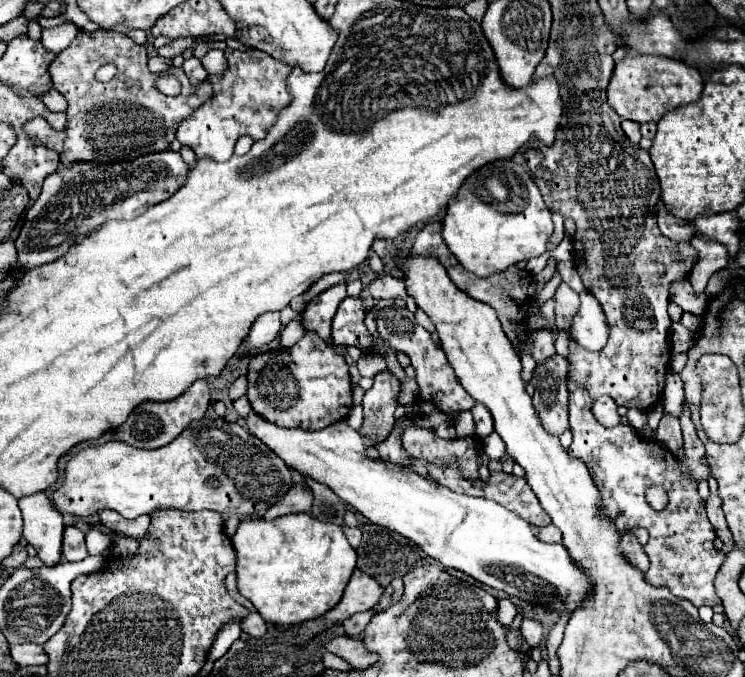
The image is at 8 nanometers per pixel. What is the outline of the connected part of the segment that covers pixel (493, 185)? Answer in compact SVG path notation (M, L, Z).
M498 160L474 172L448 204L442 224L442 238L450 252L466 270L482 278L544 254L552 234L550 210L540 190L530 174L512 160Z

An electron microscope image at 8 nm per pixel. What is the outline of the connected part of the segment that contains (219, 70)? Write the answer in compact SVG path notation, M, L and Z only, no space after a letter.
M210 50L204 58L202 58L202 66L206 68L208 74L218 74L222 76L228 68L228 62L226 62L226 56L222 50Z

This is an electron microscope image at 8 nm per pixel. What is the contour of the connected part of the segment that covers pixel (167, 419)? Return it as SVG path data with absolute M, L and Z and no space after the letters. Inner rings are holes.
M196 380L186 392L184 396L178 396L174 400L168 402L142 402L138 404L138 408L134 408L134 412L130 412L130 416L126 418L124 424L120 424L118 428L112 430L114 438L130 444L130 446L138 446L138 448L162 448L166 444L170 444L192 420L200 420L212 400L212 392L208 382Z

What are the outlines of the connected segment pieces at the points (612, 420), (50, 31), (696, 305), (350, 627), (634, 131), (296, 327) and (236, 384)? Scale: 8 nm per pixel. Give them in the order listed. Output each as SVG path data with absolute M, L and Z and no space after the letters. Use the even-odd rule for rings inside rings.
M600 396L600 398L596 398L594 402L592 402L592 412L594 412L594 416L598 418L598 422L600 424L604 424L604 426L616 426L616 424L620 424L620 416L618 416L618 412L616 412L616 404L614 404L614 400L610 398L610 396Z
M64 20L62 24L58 26L52 26L52 28L42 28L42 46L48 50L48 52L62 52L78 34L78 26L72 22L72 20Z
M684 278L684 280L678 280L674 284L670 284L670 300L674 304L678 304L682 310L686 312L692 312L696 316L702 316L702 312L706 310L706 296L696 296L690 282Z
M368 610L368 612L354 614L354 616L350 616L348 620L344 620L344 622L342 622L342 626L344 626L346 634L348 634L348 636L360 636L360 634L364 632L364 628L368 626L368 622L372 620L372 616L374 616L374 614L376 614L376 612Z
M622 120L622 130L624 130L624 134L628 136L628 140L632 144L638 144L640 142L640 124L630 122L630 120Z
M296 314L296 318L292 318L288 324L286 324L286 328L282 330L282 336L280 336L280 346L282 348L290 348L290 346L294 346L302 336L304 336L304 328L302 328L302 316L300 314Z
M240 376L240 378L236 378L236 380L230 384L228 396L230 396L230 400L236 400L236 398L240 398L240 396L244 396L244 394L246 394L246 378Z

